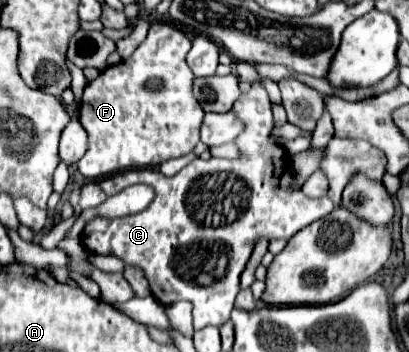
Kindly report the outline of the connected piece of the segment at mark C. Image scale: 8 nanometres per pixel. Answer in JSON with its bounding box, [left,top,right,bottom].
[83,81,333,331]

